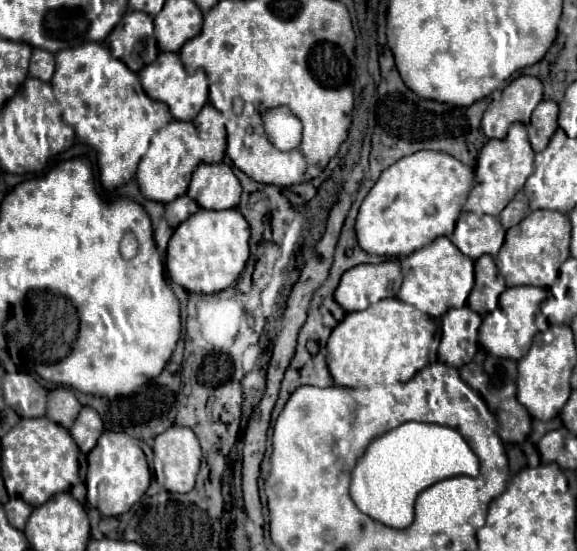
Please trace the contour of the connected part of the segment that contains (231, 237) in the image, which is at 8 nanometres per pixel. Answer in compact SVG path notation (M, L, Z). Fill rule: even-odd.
M198 209L186 223L180 223L168 243L166 271L170 279L190 293L218 293L230 287L248 261L248 221L236 209Z

